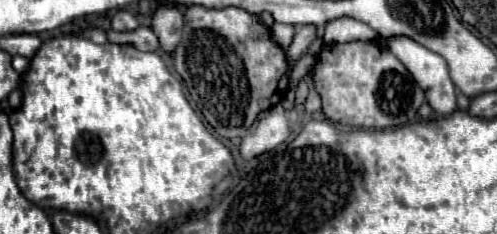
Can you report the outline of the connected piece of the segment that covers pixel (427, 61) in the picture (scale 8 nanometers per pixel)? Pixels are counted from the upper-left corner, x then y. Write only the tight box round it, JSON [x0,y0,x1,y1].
[384,37,456,115]

